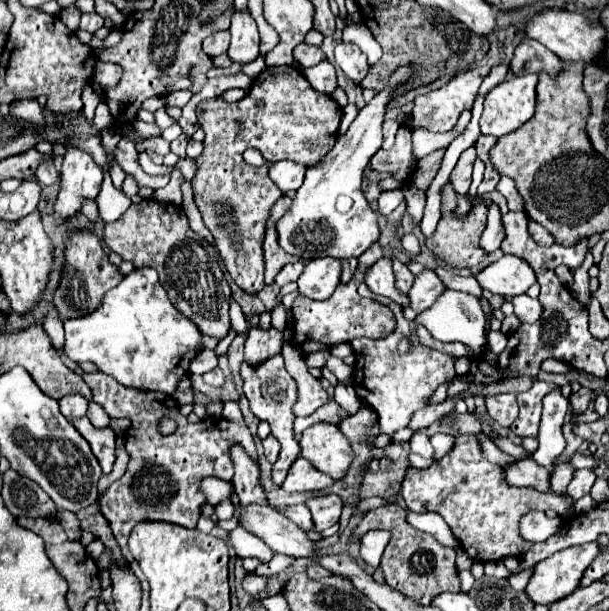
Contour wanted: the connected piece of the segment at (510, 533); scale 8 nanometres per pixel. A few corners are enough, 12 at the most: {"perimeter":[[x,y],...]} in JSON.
{"perimeter":[[477,434],[427,470],[401,494],[437,512],[475,562],[521,558],[529,510],[573,504],[515,488],[483,458]]}

